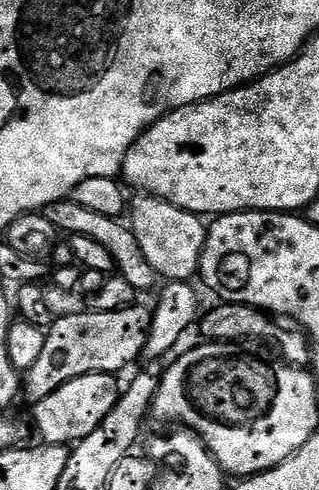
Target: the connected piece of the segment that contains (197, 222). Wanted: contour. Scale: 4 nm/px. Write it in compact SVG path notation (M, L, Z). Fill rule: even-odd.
M143 192L135 195L137 198L130 202L130 225L134 236L138 240L138 248L142 248L142 256L150 264L152 271L161 279L169 282L187 282L197 277L202 260L202 248L206 244L208 226L205 219L199 214L192 214L189 210L178 208L164 198L154 198L151 194Z

